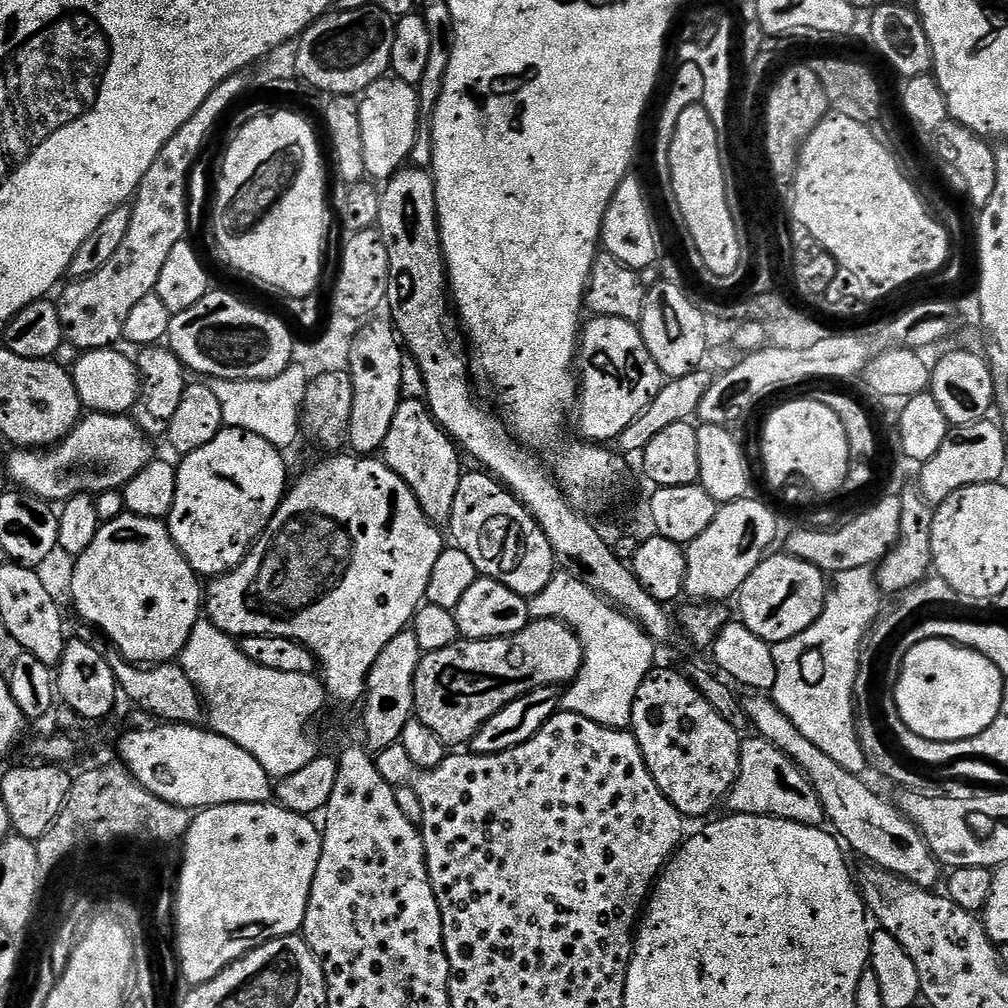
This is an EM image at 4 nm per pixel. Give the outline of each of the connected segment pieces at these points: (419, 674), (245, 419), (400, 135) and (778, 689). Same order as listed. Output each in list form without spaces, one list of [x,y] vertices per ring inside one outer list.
[[[532,620],[518,634],[489,640],[459,639],[442,650],[423,653],[414,674],[415,719],[420,720],[438,736],[445,746],[467,745],[478,730],[498,710],[505,708],[533,688],[564,686],[575,680],[584,665],[584,647],[576,631],[563,620]]]
[[[295,362],[280,375],[268,380],[211,379],[209,384],[221,403],[225,427],[245,429],[266,438],[281,450],[287,450],[300,436],[299,412],[310,377]]]
[[[395,78],[375,80],[359,97],[360,121],[362,122],[362,158],[364,171],[373,181],[387,182],[395,172],[409,163],[414,150],[414,134],[418,134],[418,94],[413,85]]]
[[[872,568],[842,570],[831,577],[824,598],[822,614],[802,634],[772,645],[774,666],[778,666],[778,682],[770,696],[822,754],[834,758],[842,770],[857,774],[869,767],[866,754],[856,733],[856,675],[860,669],[860,649],[869,635],[868,627],[880,612],[882,593]]]

